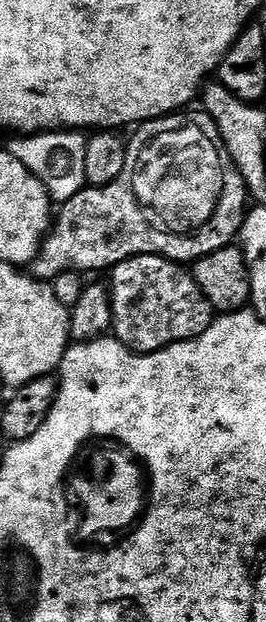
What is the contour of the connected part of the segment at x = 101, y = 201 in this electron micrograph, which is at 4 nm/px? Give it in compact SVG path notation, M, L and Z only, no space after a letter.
M178 111L169 114L168 117L154 117L152 121L146 121L136 126L133 138L127 141L127 163L123 163L123 175L119 175L119 179L115 179L110 185L102 185L100 187L87 187L83 191L79 191L79 195L75 195L75 199L64 202L60 206L59 212L56 214L52 229L45 242L41 245L41 249L37 252L37 257L31 262L32 276L39 281L53 282L60 273L72 273L74 271L88 275L96 269L112 270L114 265L121 261L127 260L128 257L142 257L145 253L155 253L159 257L166 257L168 261L178 263L192 263L198 261L200 257L211 255L211 251L219 251L226 247L232 246L238 240L241 224L245 222L245 214L247 212L247 190L243 175L239 175L239 171L235 167L235 163L231 159L231 155L227 151L227 147L223 143L223 139L219 135L219 127L215 127L215 123L203 111L197 113L189 113L190 111Z

